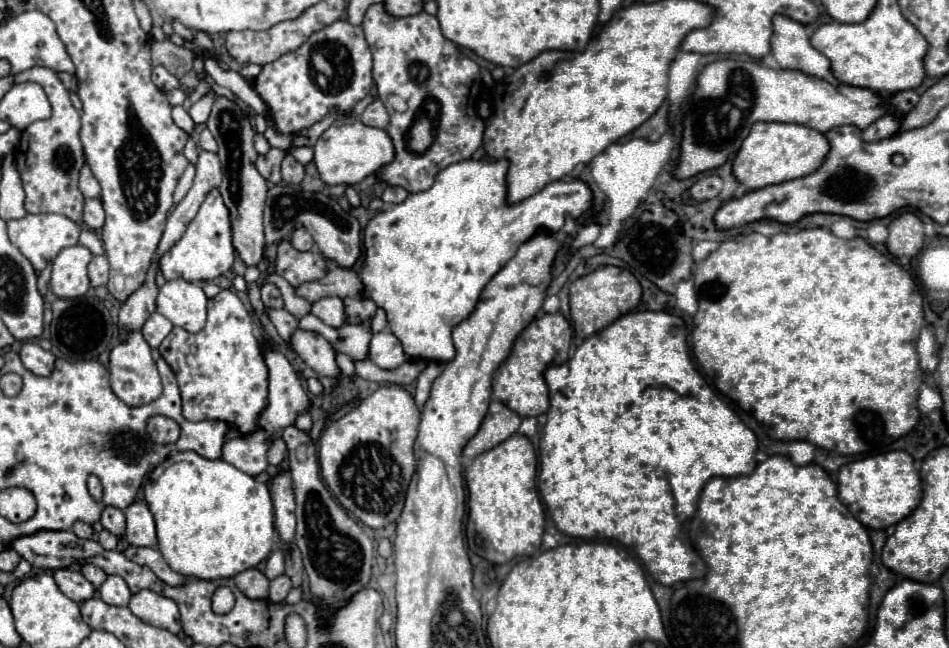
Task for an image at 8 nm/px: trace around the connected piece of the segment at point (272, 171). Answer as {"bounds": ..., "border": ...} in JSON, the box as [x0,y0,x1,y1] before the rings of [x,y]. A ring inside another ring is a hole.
{"bounds":[256,148,288,184],"border":[[[270,148],[268,154],[258,156],[258,160],[256,160],[256,170],[258,170],[266,180],[278,184],[278,182],[280,182],[280,162],[284,160],[286,154],[288,154],[288,150]]]}

